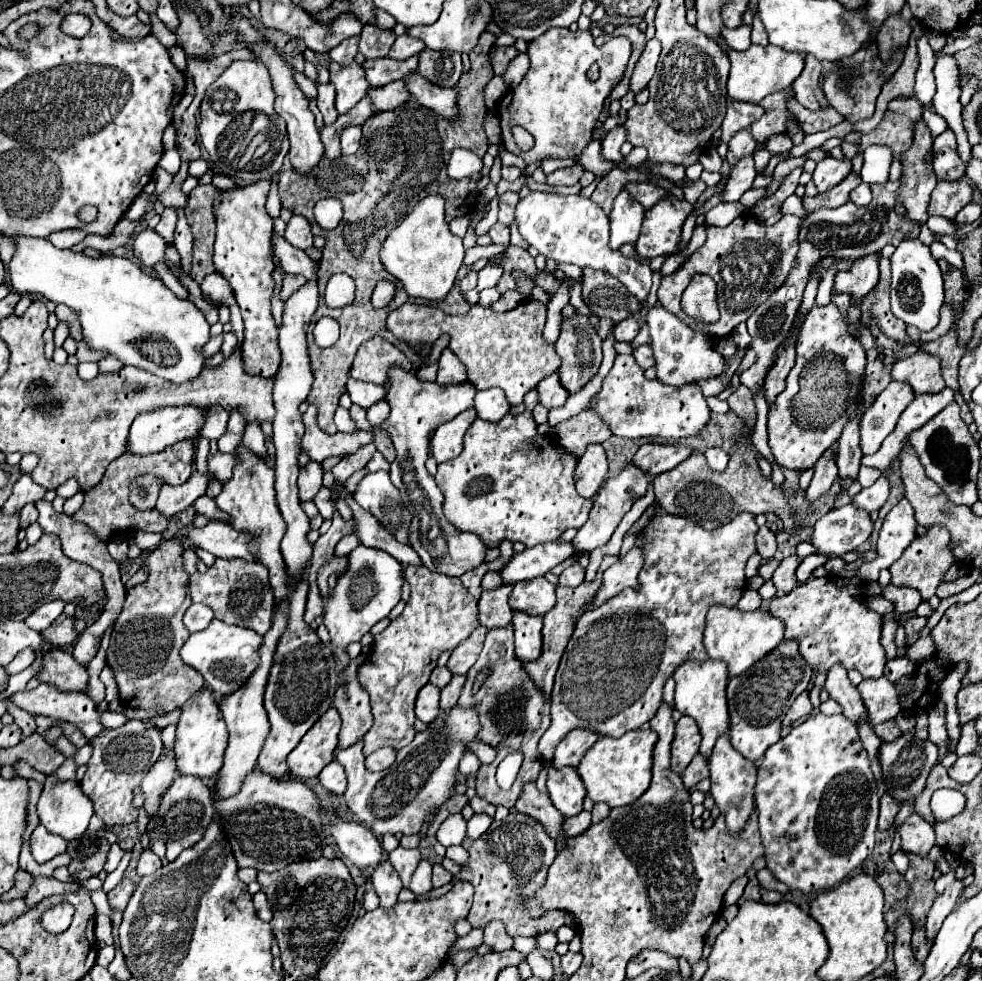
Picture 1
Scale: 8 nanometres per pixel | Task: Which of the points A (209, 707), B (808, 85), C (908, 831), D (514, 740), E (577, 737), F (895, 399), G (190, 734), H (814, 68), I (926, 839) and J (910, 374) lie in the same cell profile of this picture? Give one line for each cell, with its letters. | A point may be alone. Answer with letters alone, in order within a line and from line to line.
A G
B H
C I
D
E
F
J

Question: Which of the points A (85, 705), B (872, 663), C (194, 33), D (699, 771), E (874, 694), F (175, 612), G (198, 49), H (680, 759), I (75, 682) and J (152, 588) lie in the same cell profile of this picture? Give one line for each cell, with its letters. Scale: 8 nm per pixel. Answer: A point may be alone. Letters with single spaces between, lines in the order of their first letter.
A
B
C G
D
E
F J
H
I

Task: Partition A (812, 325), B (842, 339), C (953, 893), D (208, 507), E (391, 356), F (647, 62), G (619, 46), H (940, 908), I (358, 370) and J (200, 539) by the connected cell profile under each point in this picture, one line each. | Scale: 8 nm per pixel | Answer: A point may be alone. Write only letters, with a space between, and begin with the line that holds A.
A B
C H
D
E I
F
G
J

